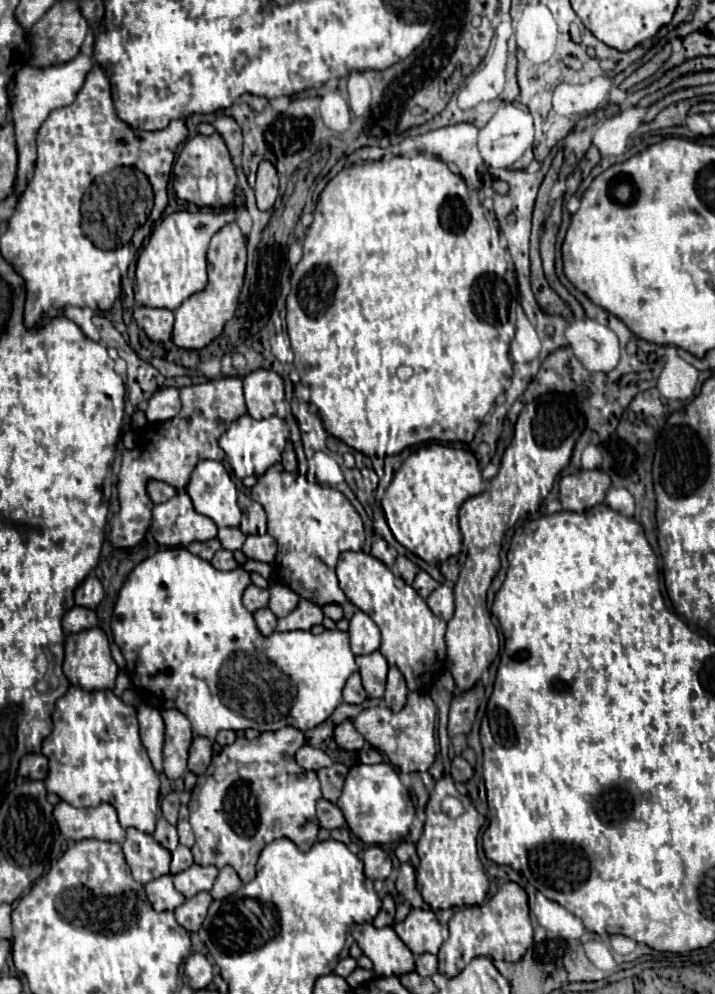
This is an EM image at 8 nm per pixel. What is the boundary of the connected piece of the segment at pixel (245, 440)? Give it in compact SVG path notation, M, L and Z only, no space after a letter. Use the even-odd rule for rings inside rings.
M242 415L220 437L220 447L224 449L226 461L230 463L232 471L238 479L244 479L248 475L260 477L268 467L272 467L274 463L280 461L280 455L284 451L284 445L288 441L288 437L290 437L288 425L276 415L272 415L268 419L260 419L260 421L252 419L250 415Z

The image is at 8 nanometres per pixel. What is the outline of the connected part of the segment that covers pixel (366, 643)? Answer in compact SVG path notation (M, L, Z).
M364 611L354 613L354 617L350 619L348 635L354 655L368 655L378 651L380 647L380 631Z

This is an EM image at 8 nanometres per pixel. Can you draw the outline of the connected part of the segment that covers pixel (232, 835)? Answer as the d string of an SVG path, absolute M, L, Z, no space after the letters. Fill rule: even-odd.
M282 727L274 733L262 733L258 739L248 741L240 737L234 745L226 747L224 753L236 761L240 767L236 773L216 781L212 775L200 775L196 787L192 789L192 799L188 803L190 823L196 835L196 843L192 847L194 861L198 865L216 865L218 869L224 865L232 865L240 875L242 883L250 883L256 877L256 861L264 843L272 839L290 839L300 851L308 851L318 839L318 817L316 817L316 801L322 797L320 781L316 771L306 771L296 763L296 751L306 743L306 737L296 727Z

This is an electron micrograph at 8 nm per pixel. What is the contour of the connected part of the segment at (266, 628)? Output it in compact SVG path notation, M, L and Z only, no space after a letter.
M262 607L254 613L254 619L256 619L256 625L260 627L260 633L262 635L270 635L274 633L276 629L276 615L268 609L268 607Z

